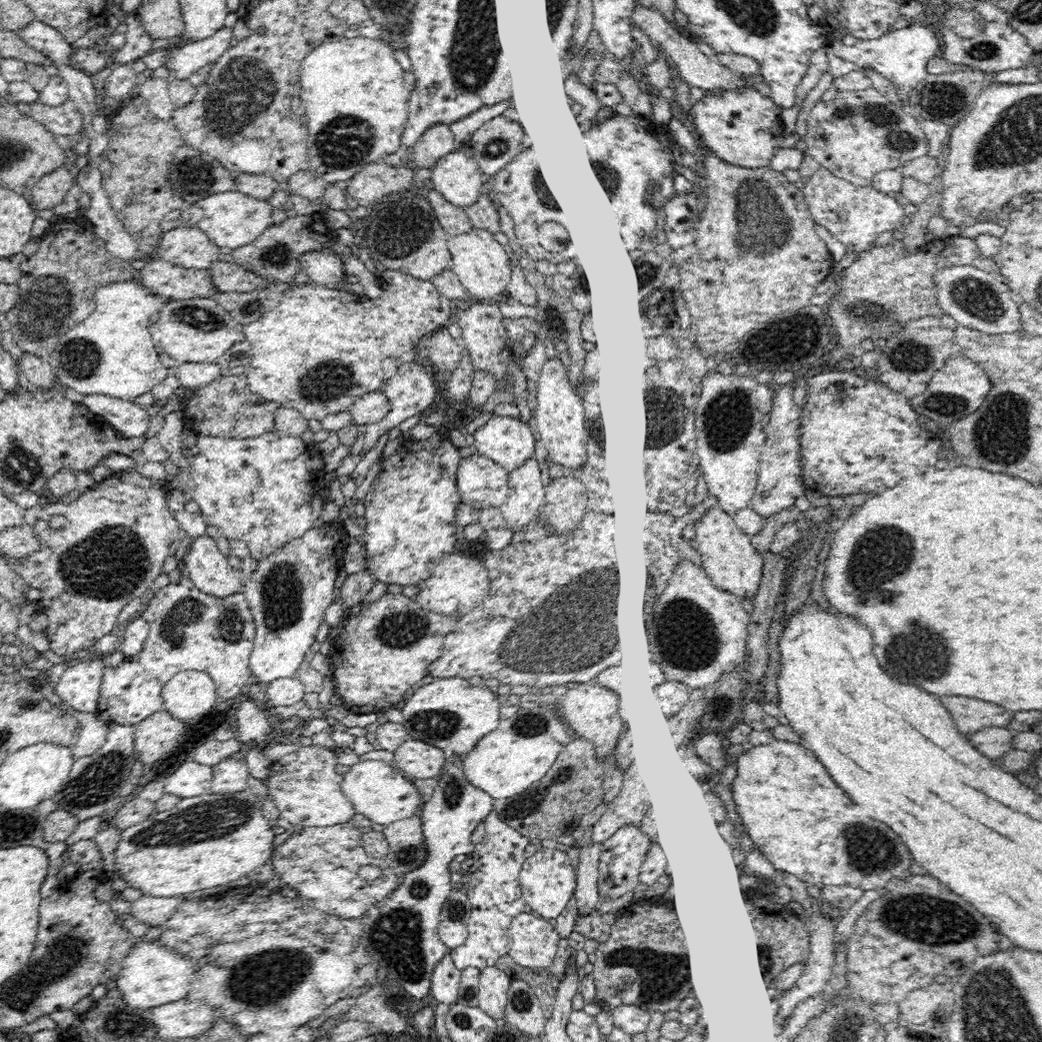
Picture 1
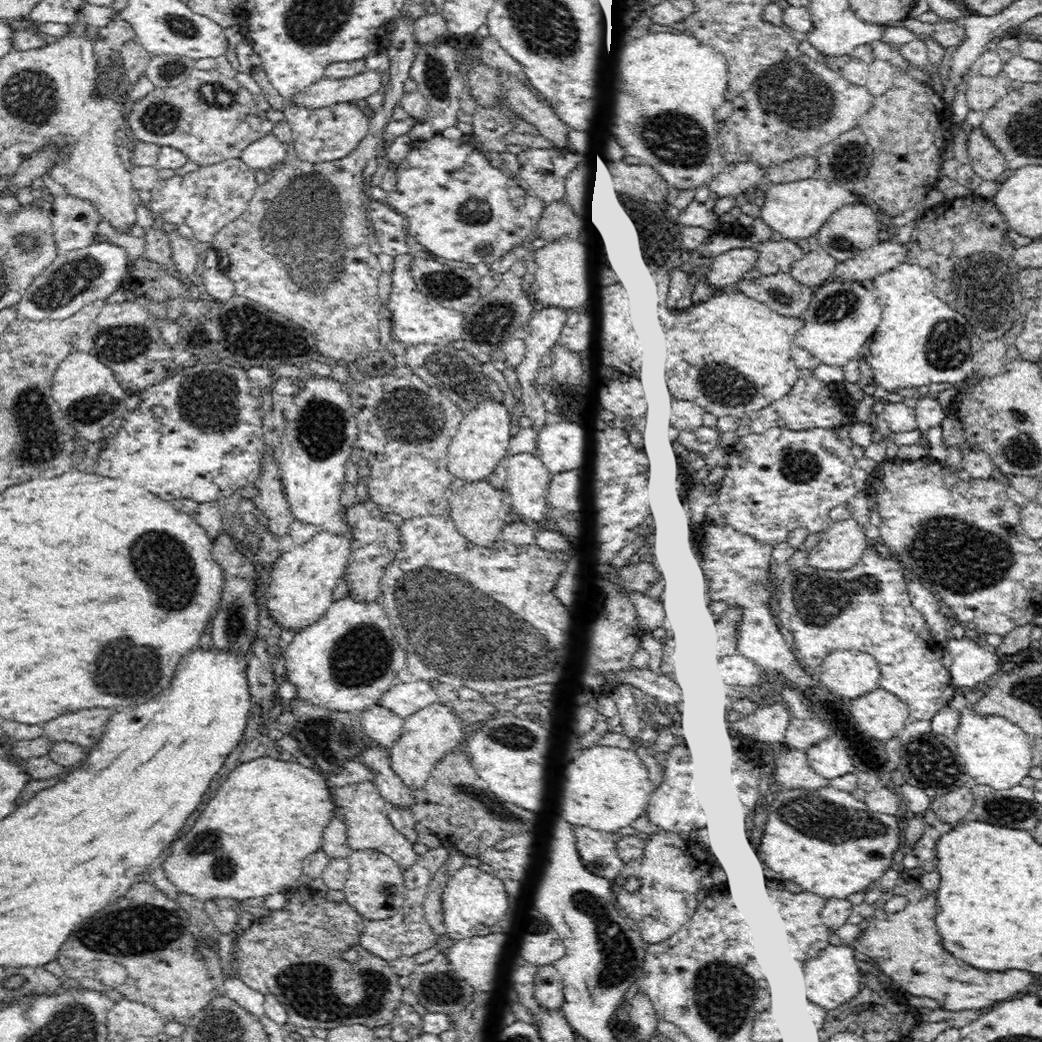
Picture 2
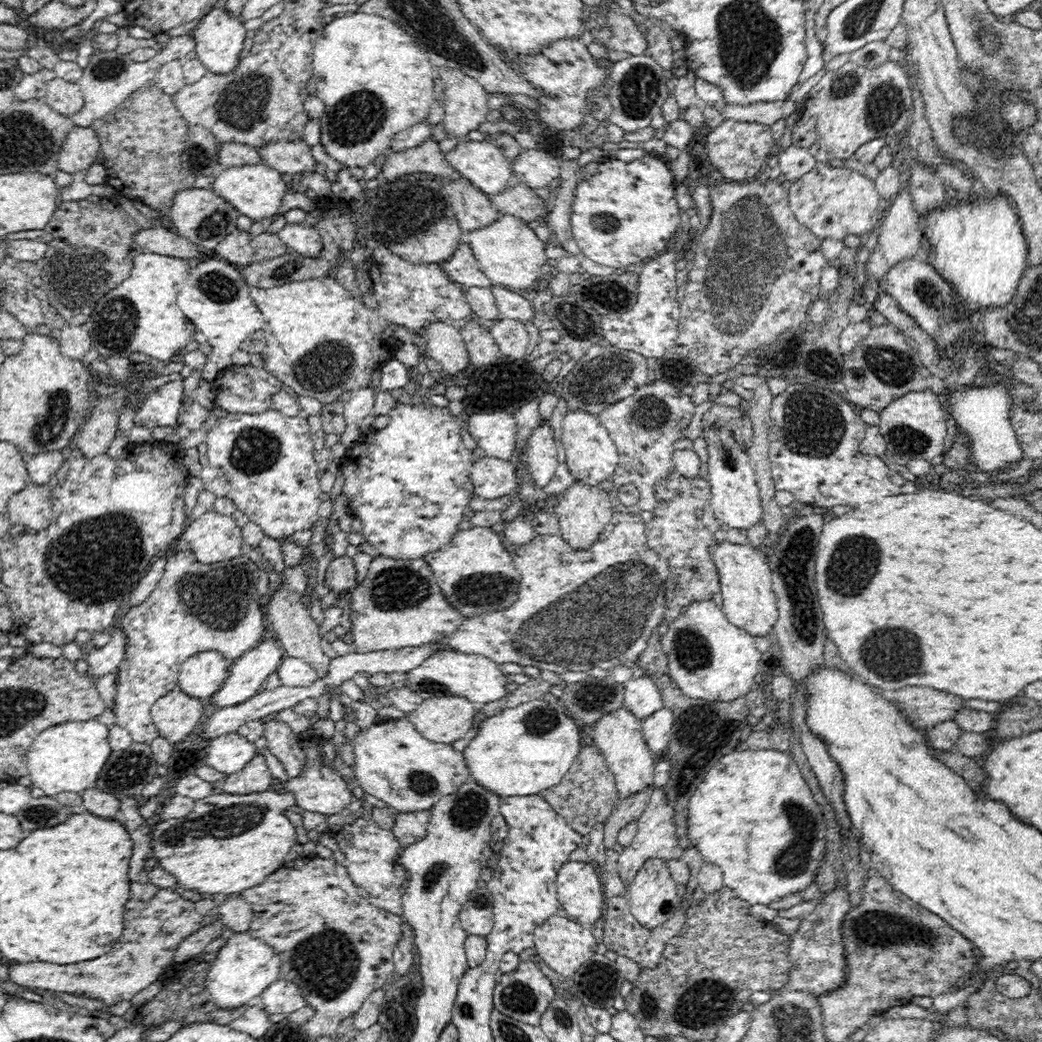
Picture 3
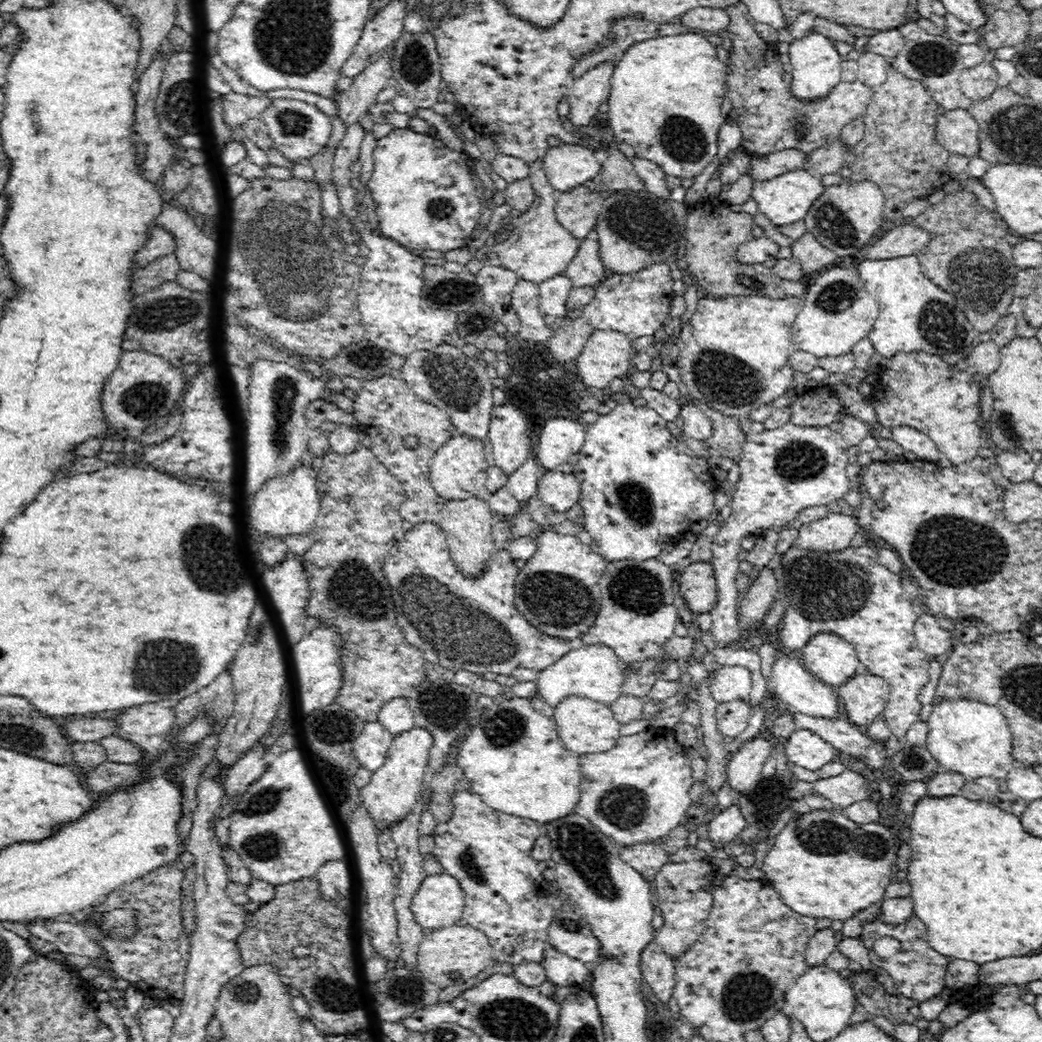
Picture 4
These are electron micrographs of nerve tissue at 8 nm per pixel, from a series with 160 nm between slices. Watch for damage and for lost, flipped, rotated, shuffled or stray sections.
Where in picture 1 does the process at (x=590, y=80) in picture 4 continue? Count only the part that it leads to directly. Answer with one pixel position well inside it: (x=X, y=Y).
(x=438, y=141)

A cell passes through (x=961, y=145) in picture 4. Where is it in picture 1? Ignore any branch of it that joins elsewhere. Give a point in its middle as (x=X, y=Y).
(x=49, y=194)

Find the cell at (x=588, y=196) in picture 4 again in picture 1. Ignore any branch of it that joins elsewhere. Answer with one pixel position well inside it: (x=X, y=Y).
(x=453, y=220)

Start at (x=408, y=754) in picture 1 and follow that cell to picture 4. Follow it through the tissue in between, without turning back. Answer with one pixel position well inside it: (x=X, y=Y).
(x=585, y=727)

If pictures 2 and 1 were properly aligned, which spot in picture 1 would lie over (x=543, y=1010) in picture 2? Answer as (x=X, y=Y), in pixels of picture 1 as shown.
(x=451, y=989)

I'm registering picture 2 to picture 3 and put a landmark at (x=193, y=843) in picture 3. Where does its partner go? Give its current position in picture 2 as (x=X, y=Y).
(x=867, y=845)

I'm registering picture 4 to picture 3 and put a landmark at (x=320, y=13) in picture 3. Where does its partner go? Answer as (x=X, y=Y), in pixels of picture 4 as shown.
(x=718, y=37)

